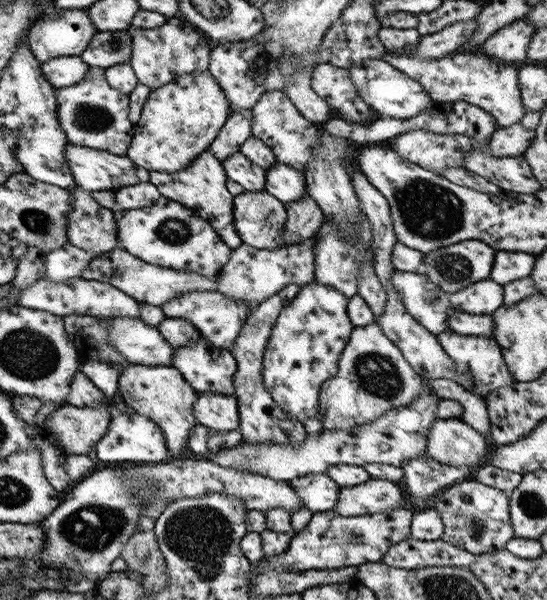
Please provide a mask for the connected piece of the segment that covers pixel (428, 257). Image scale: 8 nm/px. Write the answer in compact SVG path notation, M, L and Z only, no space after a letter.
M460 241L423 253L421 266L416 270L435 284L442 292L452 294L473 282L488 278L496 250L480 241Z

